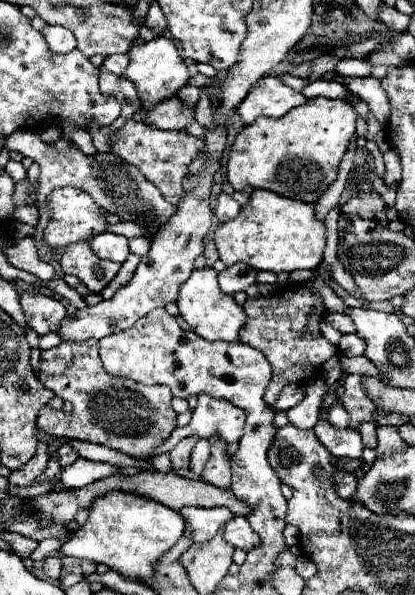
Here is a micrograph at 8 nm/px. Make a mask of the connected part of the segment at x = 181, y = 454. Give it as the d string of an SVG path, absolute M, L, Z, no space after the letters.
M188 436L188 438L184 438L182 442L176 444L176 448L170 452L174 470L180 470L180 472L190 470L190 466L188 466L190 464L190 452L196 446L196 442L198 442L198 436Z

